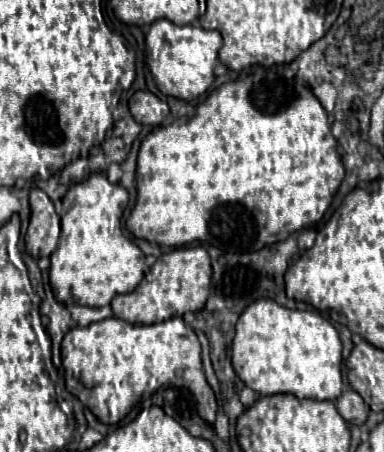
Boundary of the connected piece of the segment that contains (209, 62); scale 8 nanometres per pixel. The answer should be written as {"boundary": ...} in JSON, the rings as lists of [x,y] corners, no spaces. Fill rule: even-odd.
{"boundary":[[[157,20],[151,24],[146,38],[147,64],[159,90],[179,100],[195,100],[215,80],[213,68],[217,64],[217,52],[223,44],[219,30],[205,30],[201,26],[177,26],[169,20]]]}

